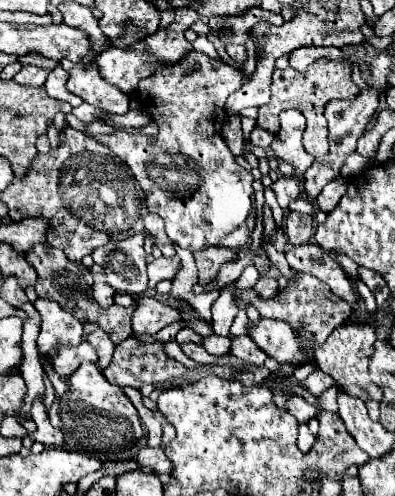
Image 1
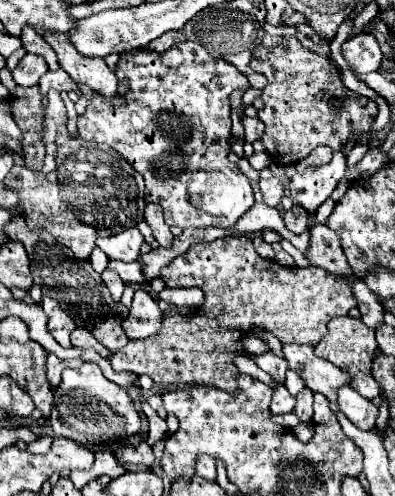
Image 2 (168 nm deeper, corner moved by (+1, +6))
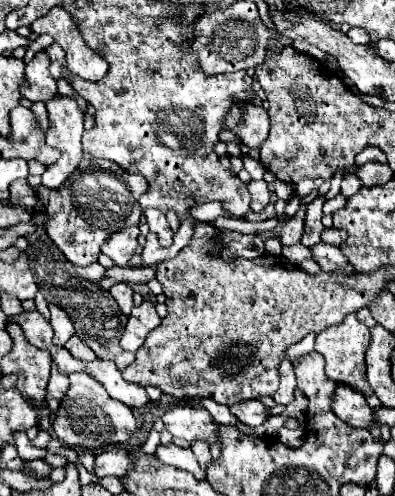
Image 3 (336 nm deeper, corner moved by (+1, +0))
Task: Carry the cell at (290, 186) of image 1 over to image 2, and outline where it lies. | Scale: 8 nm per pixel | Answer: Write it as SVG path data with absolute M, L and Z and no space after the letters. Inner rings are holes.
M270 178L270 180L260 180L258 186L260 186L260 192L262 192L262 196L264 196L264 202L266 202L268 206L276 208L276 206L280 204L282 194L284 194L282 182L280 182L278 178Z

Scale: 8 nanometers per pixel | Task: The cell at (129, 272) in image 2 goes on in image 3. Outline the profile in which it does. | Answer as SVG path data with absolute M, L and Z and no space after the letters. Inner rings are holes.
M94 262L94 264L90 264L88 268L76 268L76 272L82 276L82 278L86 278L86 280L102 280L104 278L104 268L98 264L98 262Z

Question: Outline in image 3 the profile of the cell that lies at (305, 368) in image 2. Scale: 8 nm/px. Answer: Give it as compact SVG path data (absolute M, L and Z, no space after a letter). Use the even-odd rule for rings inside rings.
M338 382L332 394L332 410L340 420L354 428L366 428L370 422L374 422L374 410L370 410L362 392L348 384Z

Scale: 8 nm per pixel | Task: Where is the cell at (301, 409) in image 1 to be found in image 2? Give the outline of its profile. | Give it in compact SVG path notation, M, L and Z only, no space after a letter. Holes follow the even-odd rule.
M278 386L272 394L270 410L272 410L272 414L286 414L286 412L294 410L294 404L296 404L294 396L290 396L290 392L284 386Z

